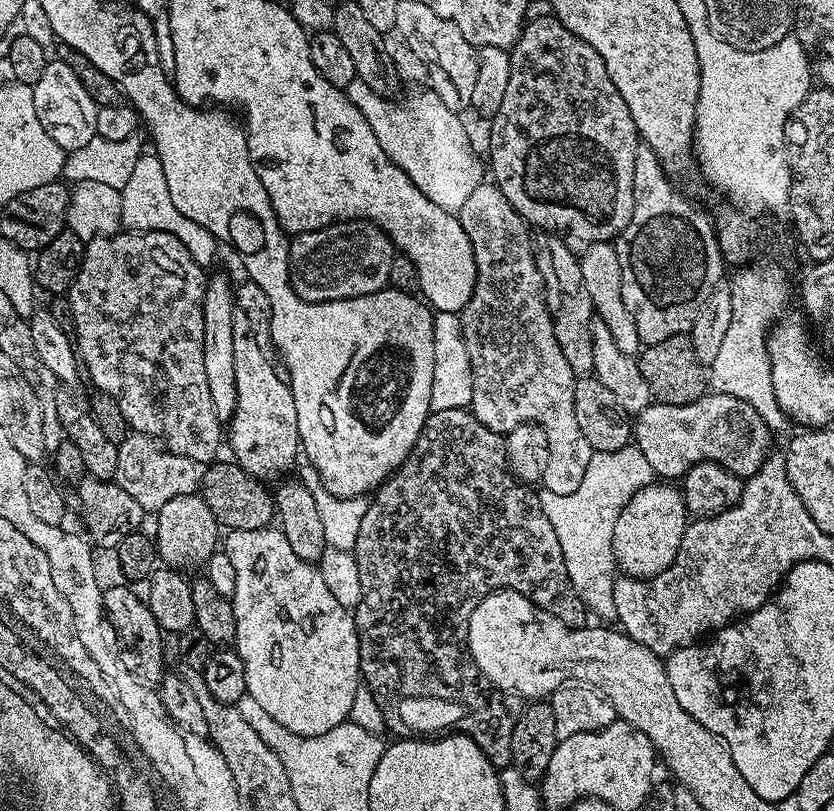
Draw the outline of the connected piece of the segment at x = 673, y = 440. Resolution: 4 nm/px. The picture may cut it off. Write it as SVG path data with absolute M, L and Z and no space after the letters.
M709 391L689 404L661 404L654 402L646 406L634 416L634 447L646 454L646 462L650 462L653 473L665 481L682 478L694 467L709 460L720 464L726 470L741 478L753 476L762 466L764 459L770 454L768 448L774 439L768 424L762 420L758 410L750 406L750 402L742 402L742 398L734 398L730 394Z

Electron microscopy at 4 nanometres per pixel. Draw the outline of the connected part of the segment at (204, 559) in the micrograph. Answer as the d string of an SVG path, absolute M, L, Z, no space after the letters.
M196 492L182 494L180 498L170 498L166 506L162 506L154 513L156 520L156 532L154 531L154 543L159 559L167 567L177 570L189 570L207 565L213 552L217 551L222 540L222 527L215 520L214 513L202 496Z

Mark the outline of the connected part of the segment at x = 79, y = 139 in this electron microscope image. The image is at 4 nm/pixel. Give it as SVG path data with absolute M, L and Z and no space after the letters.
M53 59L42 70L42 78L32 85L34 94L34 110L38 114L38 122L42 122L42 130L58 142L58 146L64 149L65 153L78 150L80 146L86 145L96 137L96 109L98 107L86 94L86 86L78 82L78 74L70 70L63 62Z

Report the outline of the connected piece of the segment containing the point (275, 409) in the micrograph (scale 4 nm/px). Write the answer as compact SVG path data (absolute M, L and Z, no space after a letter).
M239 310L233 311L232 322L234 324L234 382L238 384L238 400L234 406L234 414L232 419L226 424L226 444L232 447L231 459L244 468L251 476L255 476L261 482L268 482L271 476L275 478L283 477L294 465L297 463L296 452L298 456L298 449L300 448L300 435L298 434L298 409L294 407L294 394L292 393L289 381L283 375L276 373L276 368L271 363L273 362L269 356L262 354L262 350L258 350L258 341L254 339L254 330L250 330L250 321L246 319L246 314L242 314Z

